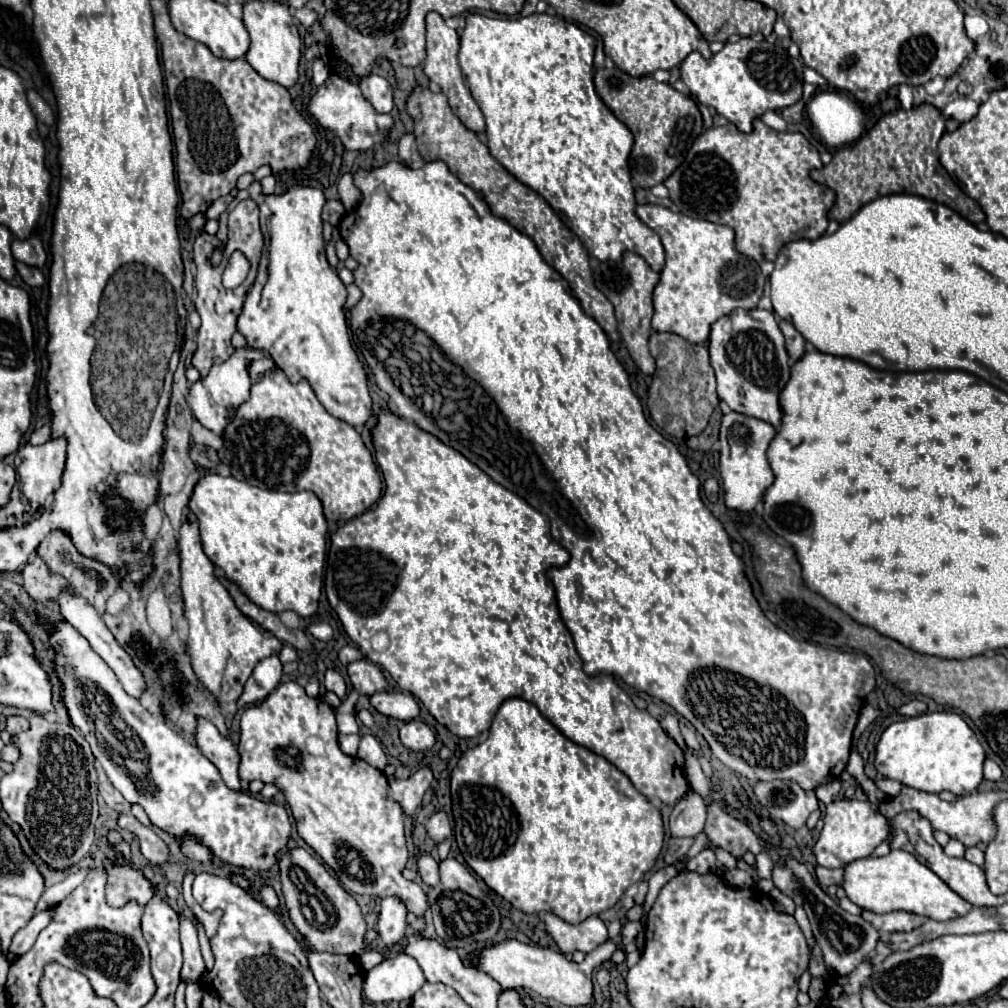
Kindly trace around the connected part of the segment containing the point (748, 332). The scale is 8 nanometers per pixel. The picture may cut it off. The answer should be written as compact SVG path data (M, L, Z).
M752 308L734 310L728 316L718 318L710 326L708 338L710 364L716 372L718 396L732 410L760 418L772 426L780 424L778 396L784 382L790 378L788 352L784 350L784 336L780 334L778 322L772 312Z

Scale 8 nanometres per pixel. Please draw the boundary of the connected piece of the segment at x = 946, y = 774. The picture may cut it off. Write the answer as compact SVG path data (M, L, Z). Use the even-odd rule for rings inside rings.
M932 712L932 714L922 714L906 720L892 722L880 736L876 750L874 750L874 768L878 774L900 782L902 786L910 786L922 792L932 792L940 794L944 790L954 792L954 794L970 794L978 788L982 782L982 762L986 754L976 740L974 732L968 728L968 724L956 714L956 712Z

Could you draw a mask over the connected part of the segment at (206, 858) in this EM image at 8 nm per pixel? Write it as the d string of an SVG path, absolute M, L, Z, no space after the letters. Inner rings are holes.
M180 836L176 838L178 844L180 844L180 850L182 854L188 858L188 860L196 860L196 862L202 862L202 864L208 864L212 862L212 852L208 846L204 846L196 836Z

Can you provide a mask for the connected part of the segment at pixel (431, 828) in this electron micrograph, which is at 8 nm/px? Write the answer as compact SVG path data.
M436 812L436 814L432 814L432 818L430 818L428 824L426 824L426 832L428 832L428 836L430 836L436 844L440 844L442 840L450 838L453 835L453 830L449 823L448 816L446 816L446 812Z

